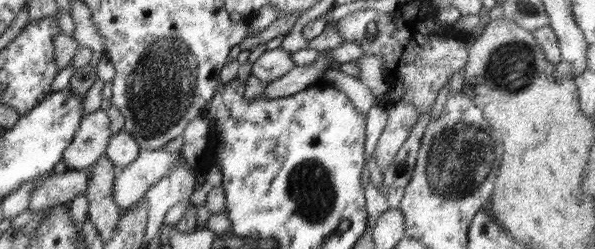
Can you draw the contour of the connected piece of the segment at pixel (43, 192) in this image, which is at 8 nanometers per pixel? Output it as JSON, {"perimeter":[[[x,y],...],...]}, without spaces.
{"perimeter":[[[67,169],[64,173],[49,174],[32,191],[27,210],[33,213],[68,203],[76,195],[86,193],[90,180],[90,171]]]}

